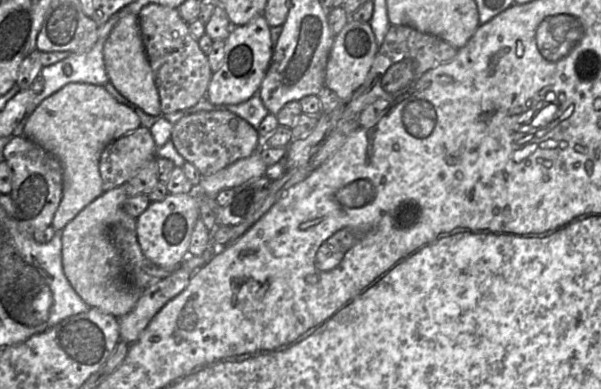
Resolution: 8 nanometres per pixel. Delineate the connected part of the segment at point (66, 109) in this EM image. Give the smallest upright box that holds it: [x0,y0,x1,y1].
[22,82,140,232]

